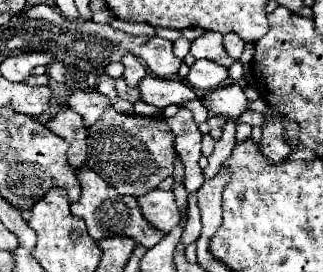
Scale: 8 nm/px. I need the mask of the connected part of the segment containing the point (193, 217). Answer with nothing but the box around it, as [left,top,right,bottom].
[180,192,202,246]

